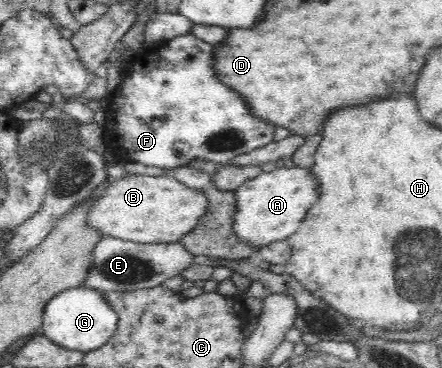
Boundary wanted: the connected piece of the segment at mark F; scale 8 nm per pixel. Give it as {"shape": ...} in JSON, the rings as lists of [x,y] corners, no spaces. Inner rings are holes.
{"shape":[[[192,33],[177,35],[172,39],[167,39],[161,46],[153,47],[146,50],[139,50],[132,55],[130,65],[122,71],[122,80],[117,91],[111,95],[109,105],[106,108],[109,118],[106,120],[104,127],[106,146],[117,156],[118,159],[137,162],[145,166],[164,168],[165,170],[176,169],[187,166],[190,161],[214,161],[215,163],[230,163],[232,159],[246,155],[250,151],[260,149],[274,142],[274,126],[263,119],[252,115],[249,107],[244,103],[239,93],[226,87],[217,77],[216,59],[213,57],[213,46],[206,43],[203,39],[196,37]]]}

